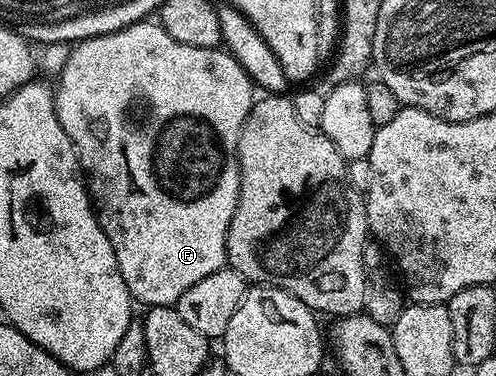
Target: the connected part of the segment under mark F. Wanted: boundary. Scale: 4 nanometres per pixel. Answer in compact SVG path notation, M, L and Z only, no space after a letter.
M143 21L128 25L126 28L120 29L118 32L108 33L104 36L94 36L91 39L83 39L71 50L68 61L64 65L64 69L57 76L56 90L54 93L54 108L56 109L56 117L60 121L60 125L64 125L64 133L68 133L68 137L72 141L72 145L78 154L78 166L81 167L83 176L86 180L86 189L90 193L90 201L94 205L94 216L98 218L100 229L104 229L104 233L108 237L108 241L112 241L112 253L116 253L116 265L120 265L120 273L124 277L124 281L130 290L131 300L146 303L147 308L152 307L173 307L177 304L180 293L184 293L191 285L196 285L196 281L201 281L203 277L208 277L208 273L216 273L222 267L227 266L226 262L226 238L228 237L228 225L232 221L232 213L236 213L236 205L238 204L238 194L240 193L240 169L238 168L238 146L240 145L240 133L244 129L244 121L248 117L248 113L253 109L256 102L256 87L251 82L248 73L237 63L234 57L226 49L218 47L209 47L208 49L200 49L196 45L184 45L180 41L176 41L172 37L168 37L168 33L162 28L161 23L157 21Z

